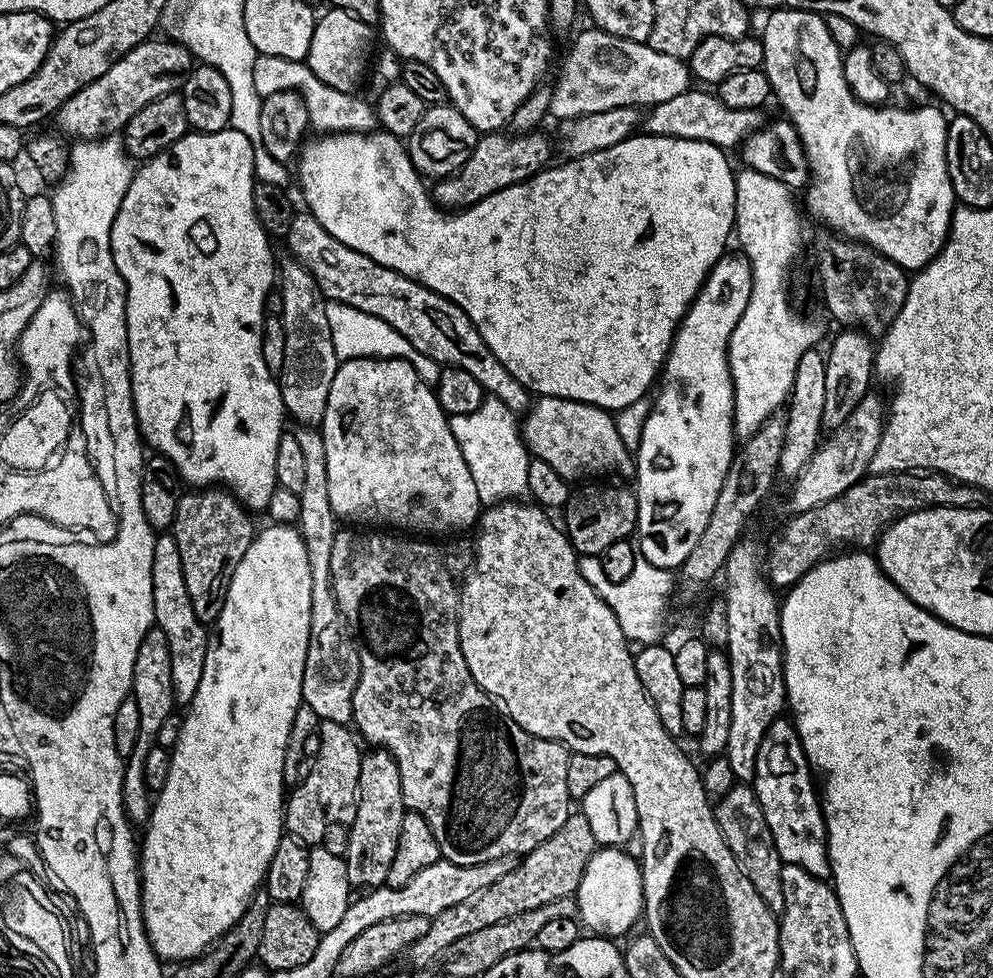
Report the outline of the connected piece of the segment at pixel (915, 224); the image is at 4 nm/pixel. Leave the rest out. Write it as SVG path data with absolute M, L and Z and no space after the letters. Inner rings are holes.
M777 8L769 11L767 16L768 21L764 24L764 36L762 35L762 43L764 46L764 62L762 67L764 73L768 75L772 83L775 103L778 102L784 107L783 115L791 120L792 125L798 130L800 140L804 143L804 153L808 159L808 170L811 176L810 183L807 185L805 191L805 194L807 193L806 206L809 212L818 221L824 223L825 227L835 230L839 235L849 240L858 240L862 244L870 245L875 252L881 252L883 256L894 261L899 268L905 270L919 270L925 268L926 265L944 249L944 244L948 240L948 231L952 225L952 213L958 204L956 195L952 189L952 183L948 177L948 167L946 166L946 134L948 133L948 120L946 116L943 116L940 112L924 112L923 115L920 116L922 120L920 123L920 137L925 141L932 143L933 140L933 142L936 143L932 148L932 156L929 153L931 148L925 143L919 147L918 150L913 149L908 151L908 153L901 156L898 161L876 165L875 161L872 161L868 147L864 145L864 140L861 140L858 136L853 138L848 136L848 128L850 128L852 118L856 118L856 122L858 122L858 116L860 116L860 101L856 99L856 96L852 93L850 86L846 82L842 49L835 44L834 38L831 37L830 30L827 29L825 17L819 12L803 12L801 8ZM796 83L800 83L800 88L784 88L784 84Z

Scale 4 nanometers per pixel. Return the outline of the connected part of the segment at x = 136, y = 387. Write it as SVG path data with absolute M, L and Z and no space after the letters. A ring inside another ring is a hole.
M226 127L218 133L206 133L199 131L189 131L188 135L178 138L178 142L174 142L171 148L164 152L160 152L156 156L143 161L133 171L132 181L126 190L126 194L122 198L122 206L118 206L118 214L112 223L112 233L110 234L110 242L112 243L112 257L114 258L114 266L118 266L118 274L122 274L124 279L124 289L126 290L126 326L128 327L128 369L132 372L132 401L134 402L134 410L136 411L136 422L140 425L140 435L147 447L153 453L165 456L171 462L181 481L188 486L208 486L215 482L217 485L223 486L227 491L231 492L245 508L249 510L267 509L268 503L271 500L271 495L274 494L278 487L276 483L276 475L274 474L274 458L278 455L278 442L280 435L286 431L286 413L284 410L284 403L282 402L282 394L280 393L280 386L277 377L266 366L266 358L262 358L262 330L264 329L264 303L269 291L274 288L278 280L278 264L274 259L272 260L272 248L270 237L259 222L256 216L255 203L252 201L252 189L254 185L254 177L256 171L254 170L254 150L250 138L246 138L246 134L242 134L232 127Z

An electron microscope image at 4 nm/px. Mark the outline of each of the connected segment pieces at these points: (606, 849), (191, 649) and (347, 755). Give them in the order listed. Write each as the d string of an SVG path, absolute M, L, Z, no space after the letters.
M600 846L590 858L582 874L580 884L576 887L574 899L578 919L589 933L605 938L617 938L623 932L631 933L632 926L641 919L644 911L644 873L635 855L627 856L620 846Z
M170 534L157 535L154 542L154 558L150 566L152 593L154 594L154 624L161 628L170 642L170 670L174 681L174 698L177 705L191 705L198 694L198 682L202 682L202 666L206 666L206 654L210 632L194 614L190 593L186 590L186 574L182 574L182 558L178 555L178 542Z
M320 720L316 761L311 761L306 778L297 788L291 789L284 805L284 827L287 835L309 846L316 846L335 824L347 826L356 813L356 791L362 748L356 745L357 737L346 724Z

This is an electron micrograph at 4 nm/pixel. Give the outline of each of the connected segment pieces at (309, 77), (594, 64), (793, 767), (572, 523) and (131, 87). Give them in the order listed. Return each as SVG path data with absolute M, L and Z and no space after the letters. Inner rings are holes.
M257 55L254 62L254 90L263 98L279 92L296 92L306 102L308 123L317 133L333 132L371 132L377 127L378 121L371 103L352 92L336 90L316 78L304 60L291 60L277 56Z
M588 26L574 40L552 88L549 115L559 121L619 106L649 108L689 91L694 77L685 61L661 54L646 42L622 39Z
M778 718L768 727L766 738L762 738L762 746L758 750L758 766L754 787L756 797L762 806L762 814L766 814L766 826L770 826L770 834L774 834L774 846L778 846L778 854L785 864L793 864L810 874L821 878L831 877L832 863L828 857L828 827L824 824L824 809L817 785L814 783L813 769L808 767L808 759L800 745L800 736L796 733L796 725L791 719Z
M592 482L587 486L580 488L571 493L568 497L567 504L562 509L564 521L562 527L567 535L568 541L572 543L572 549L580 556L595 556L599 558L602 550L606 550L606 546L614 546L614 542L622 542L629 539L636 531L636 519L638 518L638 502L636 501L636 493L631 487L628 488L627 483L616 482L620 484L604 484L608 482Z
M175 39L143 40L130 54L126 54L102 78L90 82L78 94L74 94L56 113L55 123L60 123L61 133L69 132L80 140L99 140L119 133L146 106L146 102L154 102L154 98L162 98L162 94L177 91L191 74L194 57L187 44Z

